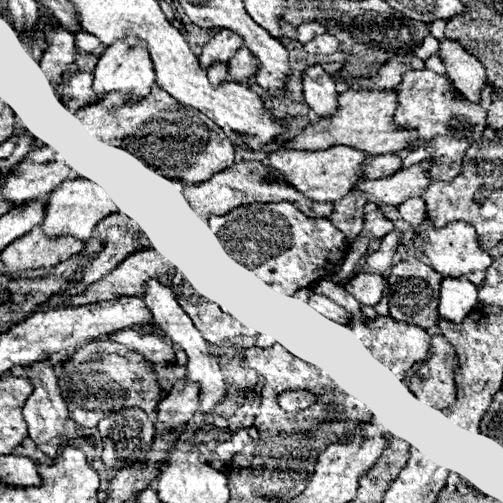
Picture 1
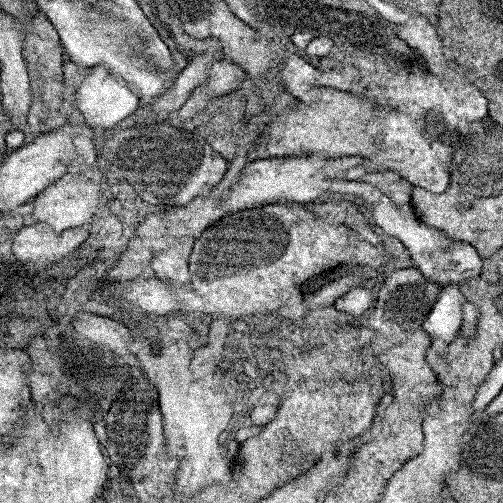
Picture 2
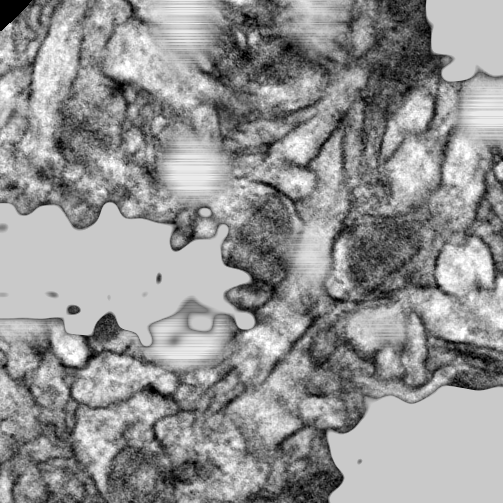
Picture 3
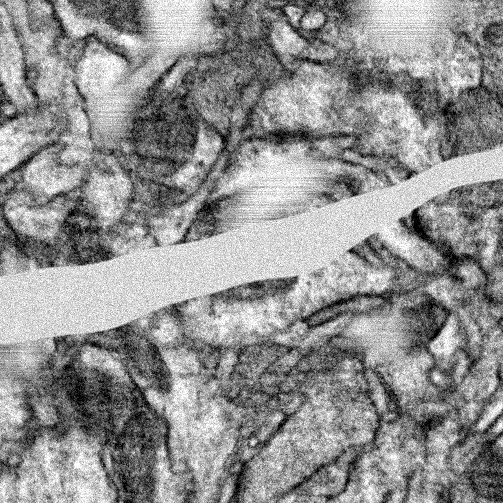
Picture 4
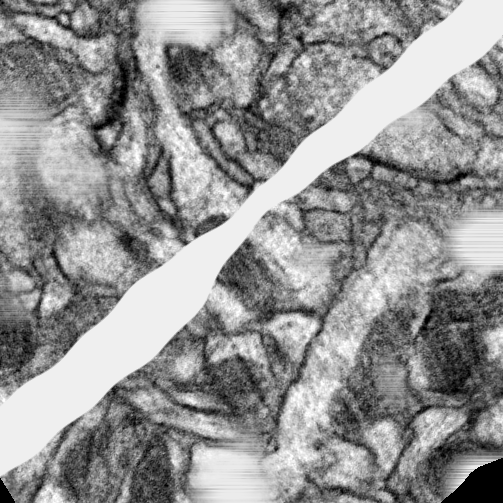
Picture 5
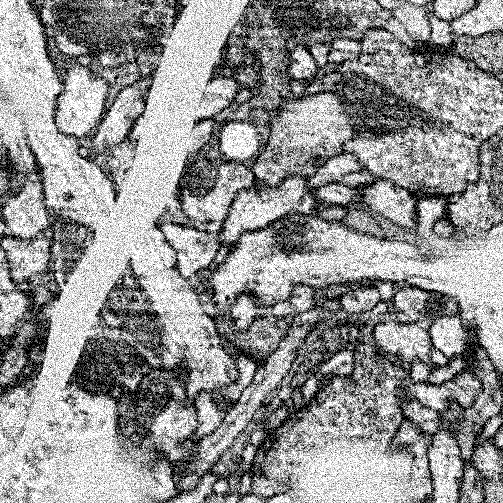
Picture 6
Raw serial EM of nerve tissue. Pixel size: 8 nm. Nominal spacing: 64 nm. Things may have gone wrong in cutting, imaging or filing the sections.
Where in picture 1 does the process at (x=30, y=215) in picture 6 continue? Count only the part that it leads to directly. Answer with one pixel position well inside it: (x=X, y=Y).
(x=78, y=206)

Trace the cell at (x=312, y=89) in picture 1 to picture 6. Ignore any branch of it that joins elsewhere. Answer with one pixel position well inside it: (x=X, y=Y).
(x=302, y=68)

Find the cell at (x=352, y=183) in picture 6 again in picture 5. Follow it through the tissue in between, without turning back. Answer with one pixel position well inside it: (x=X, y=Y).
(x=117, y=191)

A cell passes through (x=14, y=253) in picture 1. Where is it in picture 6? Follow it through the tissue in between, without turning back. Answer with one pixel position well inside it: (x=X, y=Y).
(x=27, y=258)

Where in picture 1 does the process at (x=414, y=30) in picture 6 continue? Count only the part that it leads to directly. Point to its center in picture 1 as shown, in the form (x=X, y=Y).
(x=469, y=76)

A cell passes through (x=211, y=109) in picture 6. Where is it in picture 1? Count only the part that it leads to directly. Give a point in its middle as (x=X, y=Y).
(x=244, y=63)

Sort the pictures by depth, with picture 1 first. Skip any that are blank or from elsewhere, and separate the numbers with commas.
1, 3, 2, 4, 5, 6

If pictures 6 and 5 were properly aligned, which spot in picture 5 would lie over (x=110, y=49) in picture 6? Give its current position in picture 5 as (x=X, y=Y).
(x=162, y=467)

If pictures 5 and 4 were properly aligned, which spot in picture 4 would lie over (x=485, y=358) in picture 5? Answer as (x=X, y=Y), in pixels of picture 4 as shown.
(x=76, y=421)

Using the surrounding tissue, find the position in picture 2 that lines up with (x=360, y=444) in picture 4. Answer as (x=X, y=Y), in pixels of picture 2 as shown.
(x=358, y=435)

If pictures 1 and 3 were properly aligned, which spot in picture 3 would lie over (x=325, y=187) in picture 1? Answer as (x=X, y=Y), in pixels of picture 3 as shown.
(x=242, y=345)

